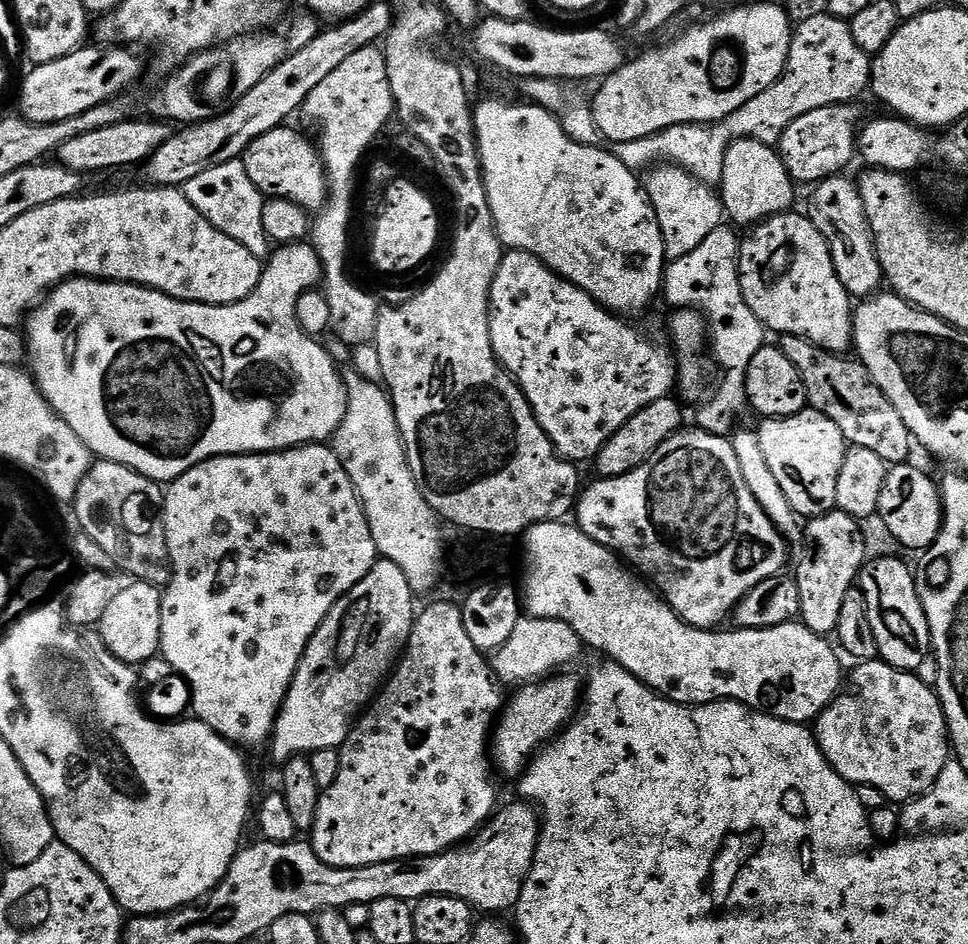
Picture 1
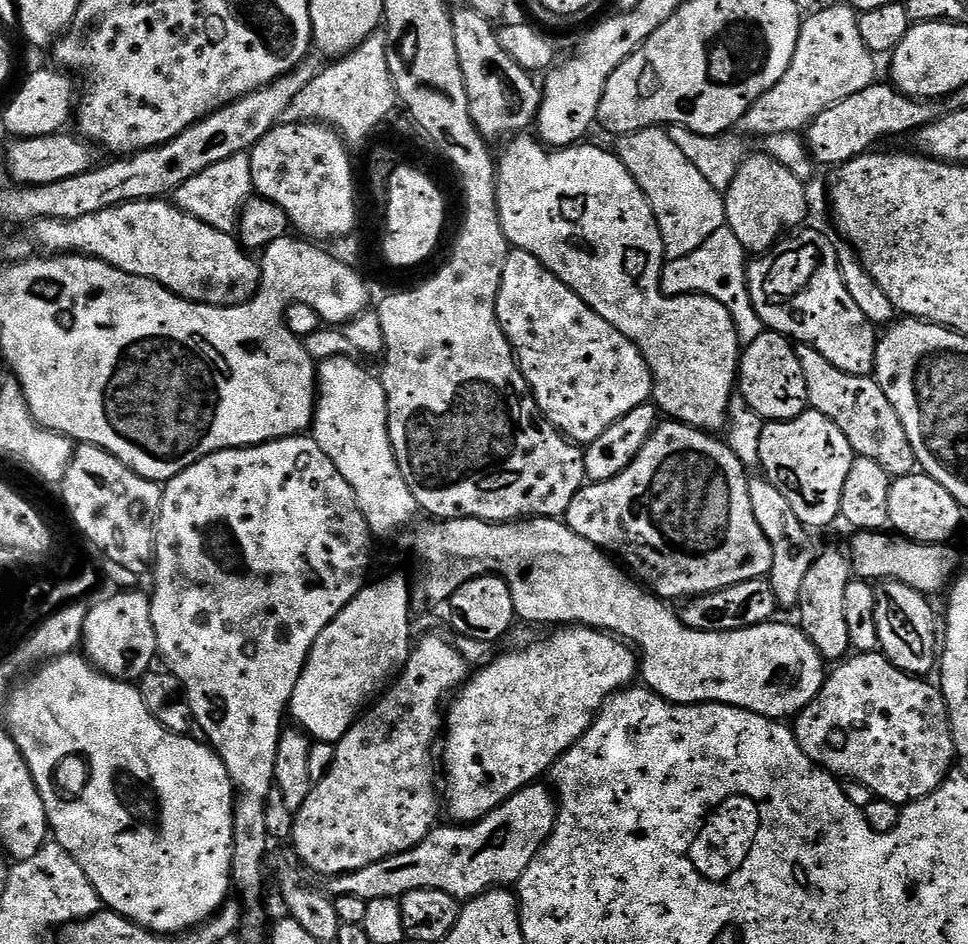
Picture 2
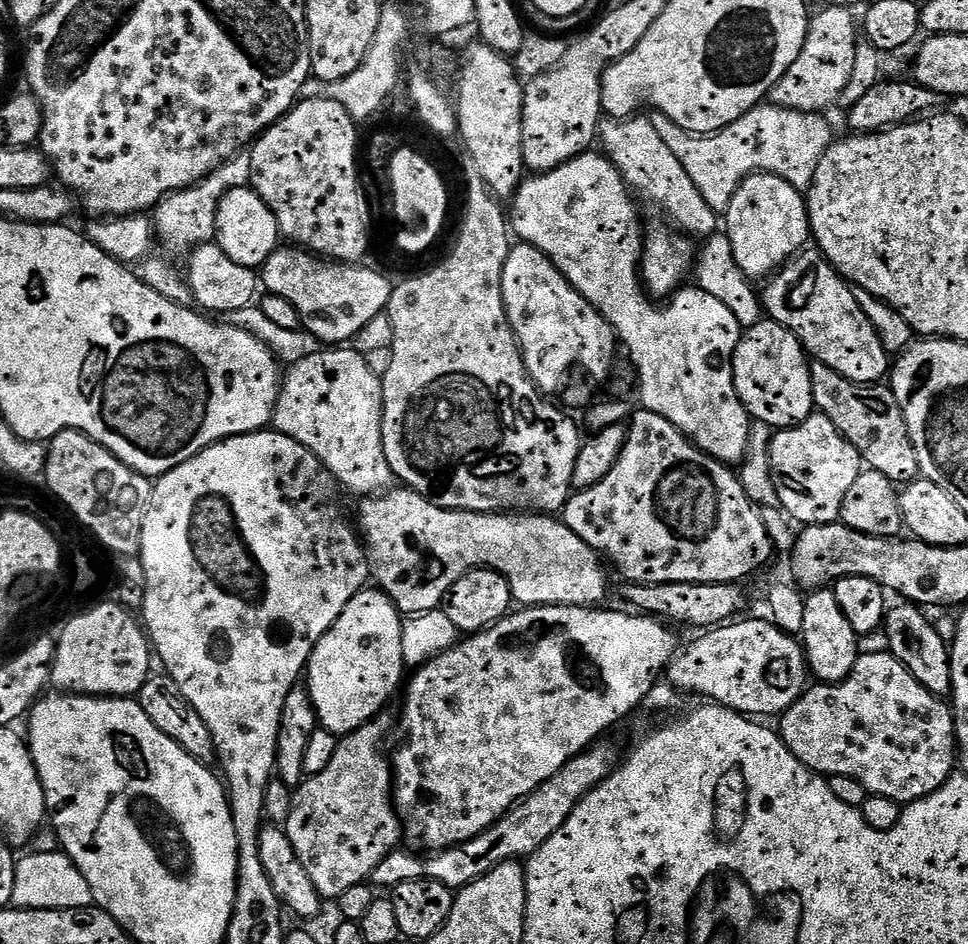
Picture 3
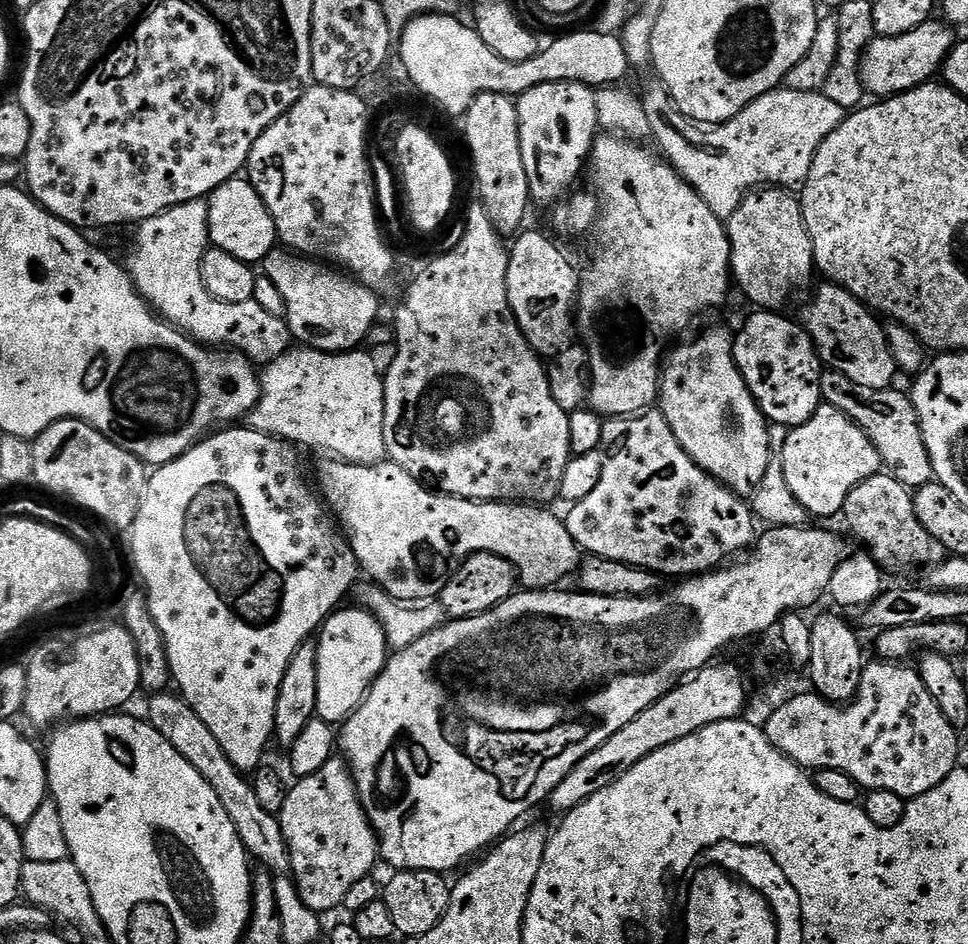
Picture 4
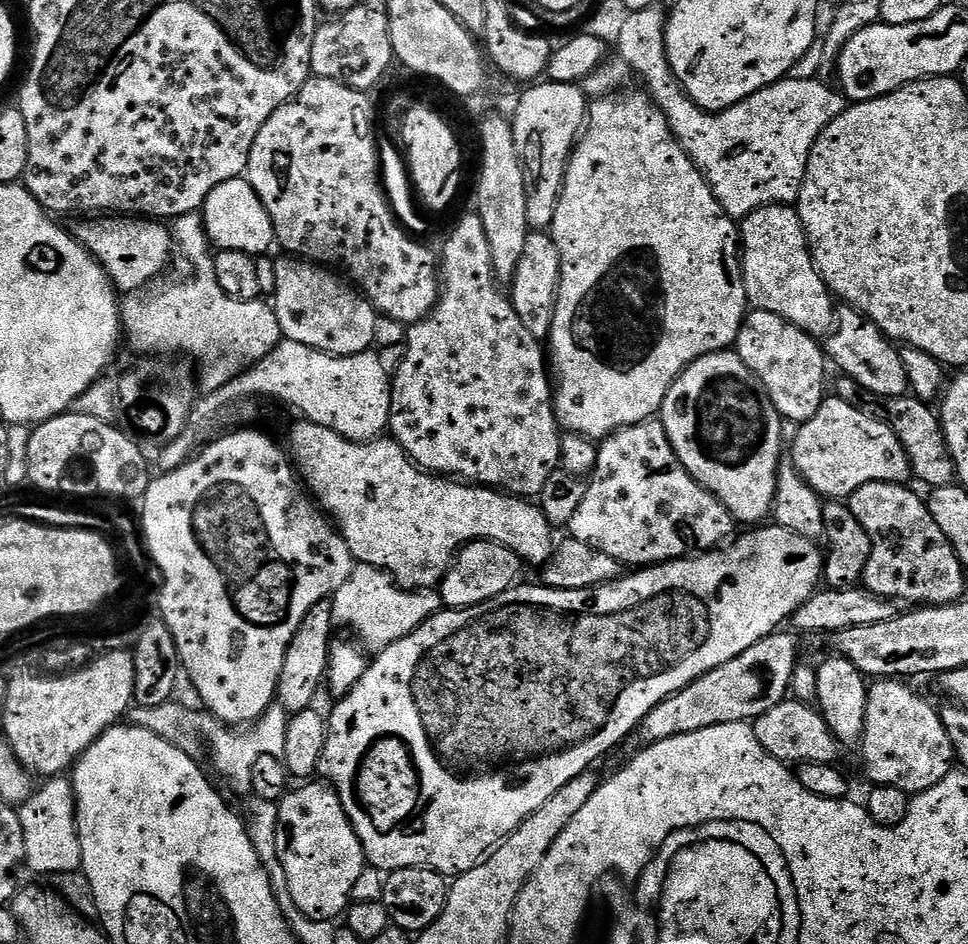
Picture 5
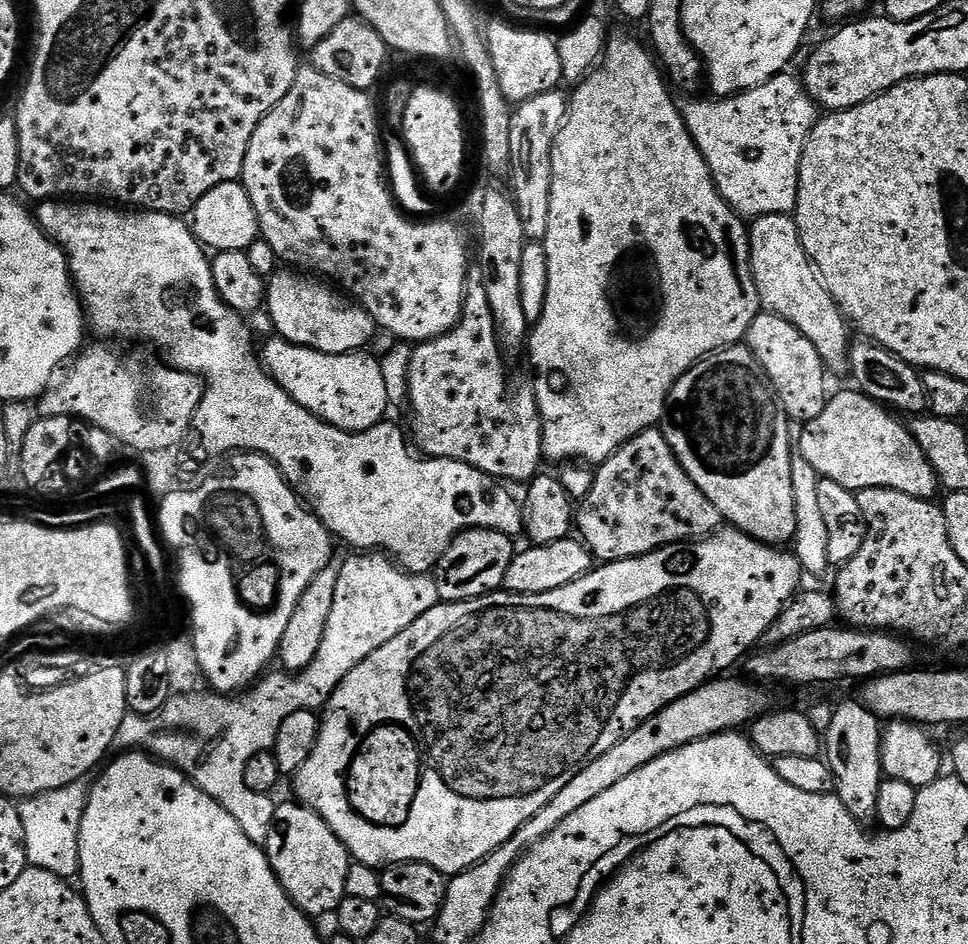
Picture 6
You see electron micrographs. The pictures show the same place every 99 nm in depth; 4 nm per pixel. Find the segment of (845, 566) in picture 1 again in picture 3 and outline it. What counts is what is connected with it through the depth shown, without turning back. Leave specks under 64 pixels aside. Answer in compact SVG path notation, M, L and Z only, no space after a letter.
M809 591L804 605L806 619L803 623L802 647L809 673L821 684L842 682L850 674L850 670L854 670L854 662L862 654L861 641L856 635L854 626L846 622L846 614L842 614L842 606L835 591Z

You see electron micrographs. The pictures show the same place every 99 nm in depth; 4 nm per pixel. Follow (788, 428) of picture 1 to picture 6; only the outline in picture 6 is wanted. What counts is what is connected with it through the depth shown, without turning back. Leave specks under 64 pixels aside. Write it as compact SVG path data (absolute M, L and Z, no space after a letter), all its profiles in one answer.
M859 390L851 391L840 392L833 400L831 397L825 403L822 414L803 425L800 444L798 440L798 455L810 464L817 477L836 482L838 486L846 486L851 492L860 492L863 488L889 488L921 498L935 497L935 492L938 492L936 472L922 454L911 431L905 425L903 428L885 405L876 403Z

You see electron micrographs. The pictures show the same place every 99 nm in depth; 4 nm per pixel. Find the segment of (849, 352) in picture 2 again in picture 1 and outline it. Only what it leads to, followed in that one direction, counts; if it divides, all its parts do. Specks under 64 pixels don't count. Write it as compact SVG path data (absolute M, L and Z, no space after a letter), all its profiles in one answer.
M789 210L763 220L749 232L752 233L748 237L745 235L740 242L740 285L750 310L754 310L765 329L772 331L773 328L776 334L785 336L803 336L828 352L847 353L854 344L854 300L836 277L830 246L814 222L807 215L799 216L796 210Z

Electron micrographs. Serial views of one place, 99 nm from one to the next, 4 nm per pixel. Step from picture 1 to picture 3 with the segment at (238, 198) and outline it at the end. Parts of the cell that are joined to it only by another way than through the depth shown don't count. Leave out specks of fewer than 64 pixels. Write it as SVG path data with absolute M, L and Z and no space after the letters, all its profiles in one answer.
M241 150L218 166L205 180L191 184L180 192L172 192L160 201L154 212L154 232L164 244L177 244L180 248L195 250L202 244L211 244L216 239L216 215L220 203L231 188L249 187L252 175L250 162L252 153Z

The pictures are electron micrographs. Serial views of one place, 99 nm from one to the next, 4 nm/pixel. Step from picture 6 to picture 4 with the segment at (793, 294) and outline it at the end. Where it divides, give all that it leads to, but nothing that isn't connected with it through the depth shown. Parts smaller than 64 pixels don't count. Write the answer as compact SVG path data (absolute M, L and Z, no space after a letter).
M765 186L753 190L744 197L738 210L726 221L728 240L732 244L731 275L740 283L744 296L760 310L780 310L792 296L795 288L800 288L811 276L814 276L812 243L804 215L800 209L799 199L787 188Z

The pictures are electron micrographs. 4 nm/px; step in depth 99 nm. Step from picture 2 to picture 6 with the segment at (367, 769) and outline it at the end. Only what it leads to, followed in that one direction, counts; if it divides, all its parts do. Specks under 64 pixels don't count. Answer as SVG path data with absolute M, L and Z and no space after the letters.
M299 802L291 803L276 805L266 845L268 861L280 885L288 891L290 899L304 911L305 916L317 918L327 912L328 915L335 913L345 898L346 870L350 863L348 851L317 812Z

